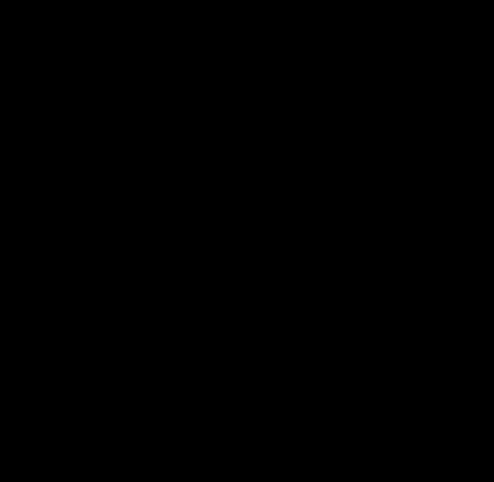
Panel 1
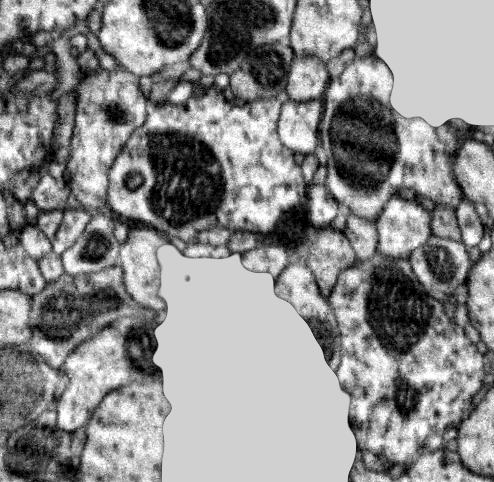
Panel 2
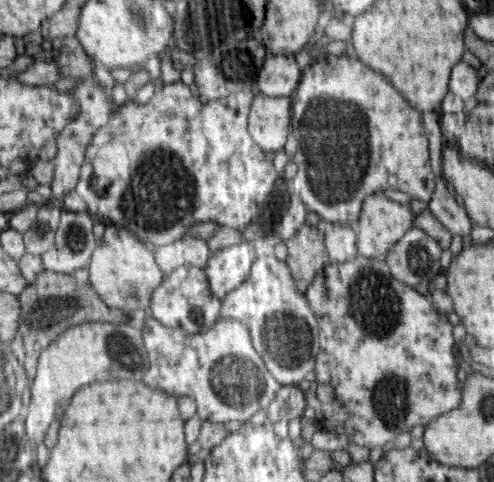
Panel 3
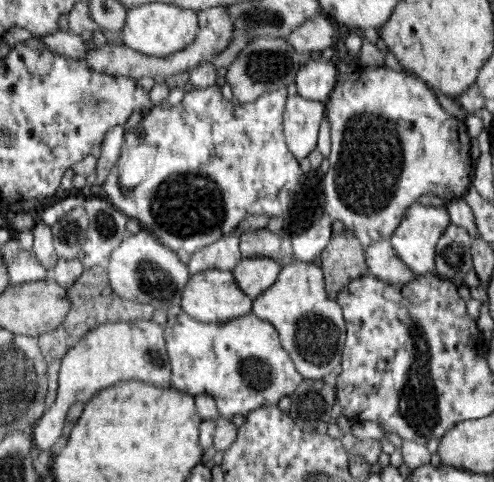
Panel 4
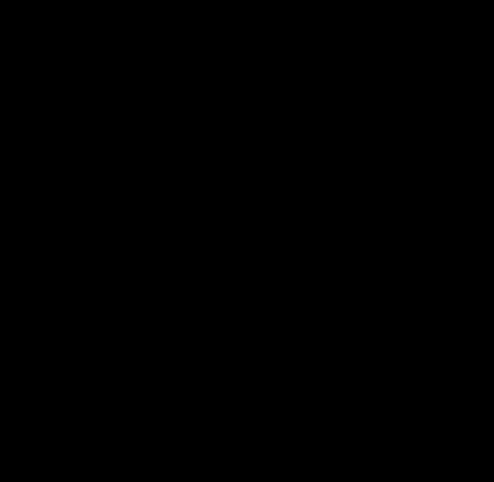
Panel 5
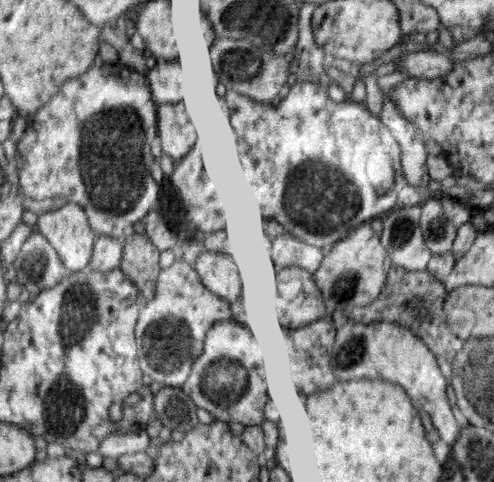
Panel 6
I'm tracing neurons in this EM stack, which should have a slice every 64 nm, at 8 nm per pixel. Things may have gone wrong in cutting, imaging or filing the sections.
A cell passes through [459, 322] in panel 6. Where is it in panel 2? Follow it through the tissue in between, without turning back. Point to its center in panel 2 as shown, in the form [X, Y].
[3, 318]

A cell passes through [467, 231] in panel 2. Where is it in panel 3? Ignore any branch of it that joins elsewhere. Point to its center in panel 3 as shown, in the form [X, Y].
[448, 210]

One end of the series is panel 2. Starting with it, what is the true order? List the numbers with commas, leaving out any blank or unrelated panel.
2, 3, 6, 4

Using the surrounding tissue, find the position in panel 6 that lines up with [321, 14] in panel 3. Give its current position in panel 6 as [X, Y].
[129, 21]

